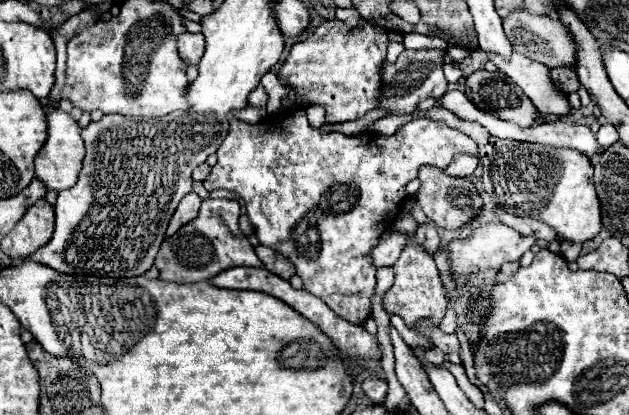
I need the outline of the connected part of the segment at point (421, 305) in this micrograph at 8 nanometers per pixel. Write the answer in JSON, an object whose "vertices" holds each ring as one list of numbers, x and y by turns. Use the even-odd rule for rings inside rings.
{"vertices":[[400,217,394,227,400,233,410,235,410,243,404,247,404,251,400,253,400,259,394,263,394,273,396,273,396,281,394,285,384,293,384,309,388,313,400,315,404,319,404,323,408,327,414,327,420,319,430,319,436,327,440,325,440,321,446,315,446,307,448,301,444,297,444,289,440,283,440,273,436,269,436,263,432,259,432,255,424,253,422,247,418,247,414,243,414,231,416,231,416,221,412,217]]}

